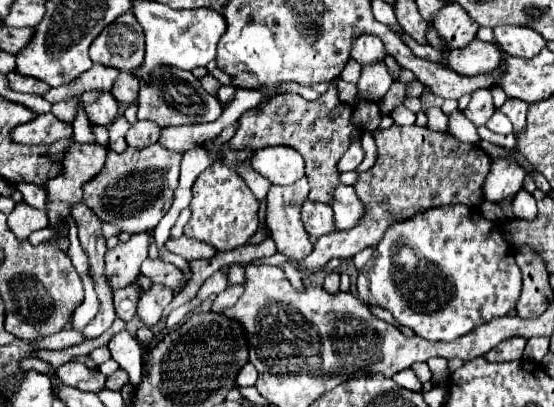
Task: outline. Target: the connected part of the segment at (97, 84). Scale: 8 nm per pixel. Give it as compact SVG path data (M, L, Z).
M93 64L93 68L89 68L89 72L83 72L77 80L73 80L73 84L63 84L61 88L51 88L43 98L49 100L51 104L57 104L57 102L77 98L87 90L111 90L111 86L119 74L121 72L117 68Z

